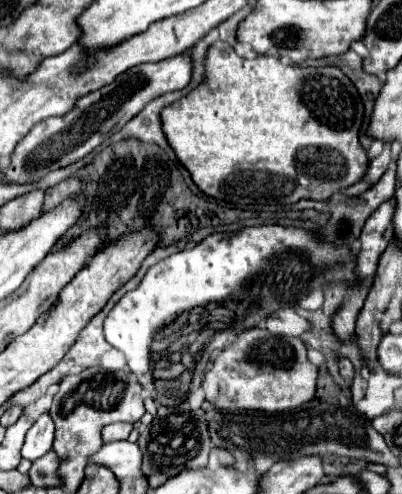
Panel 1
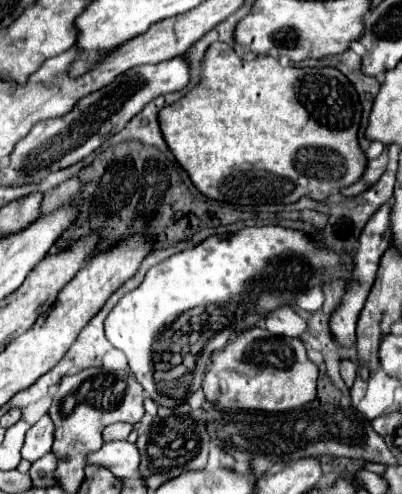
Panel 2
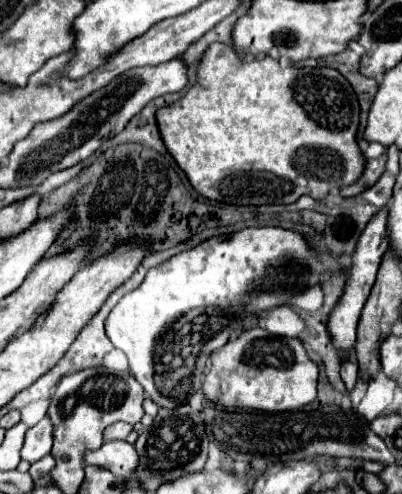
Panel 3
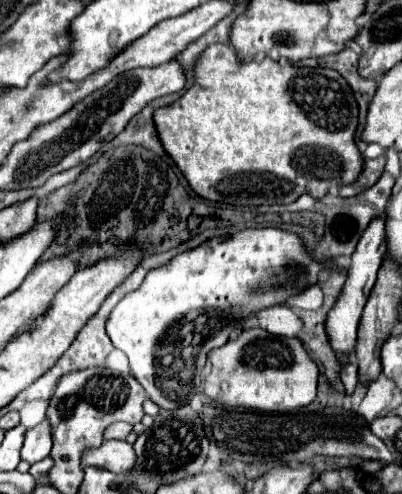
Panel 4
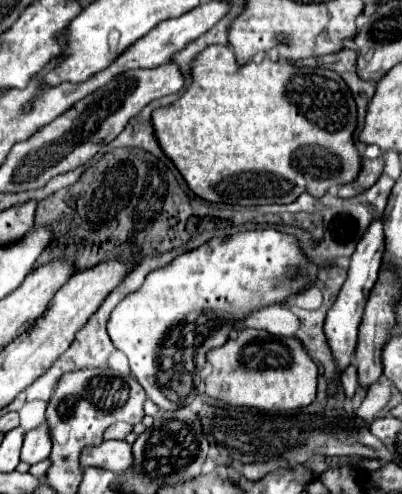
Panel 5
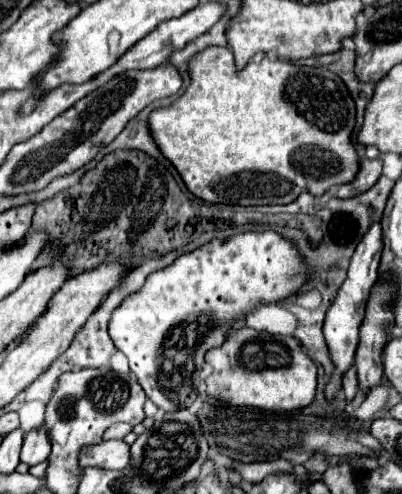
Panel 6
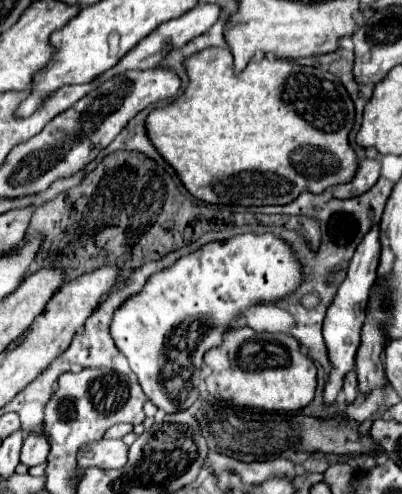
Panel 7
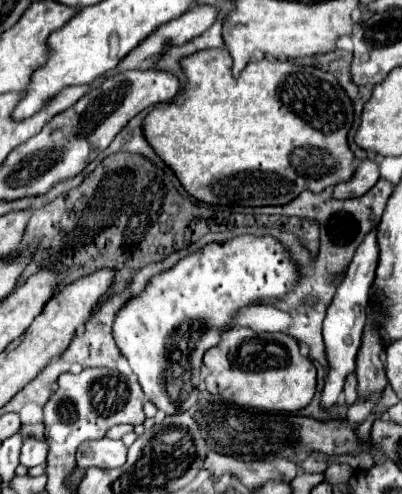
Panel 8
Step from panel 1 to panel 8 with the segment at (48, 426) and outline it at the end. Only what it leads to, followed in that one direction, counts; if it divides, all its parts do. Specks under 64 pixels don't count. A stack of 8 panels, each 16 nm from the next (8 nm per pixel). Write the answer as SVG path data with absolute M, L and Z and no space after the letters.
M36 438L24 440L22 454L20 454L20 464L26 466L26 468L44 464L46 462L46 454L48 454L46 450L48 450L48 446L46 446L44 440L36 440Z

